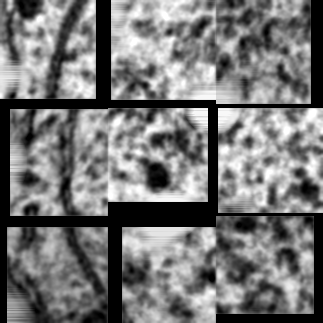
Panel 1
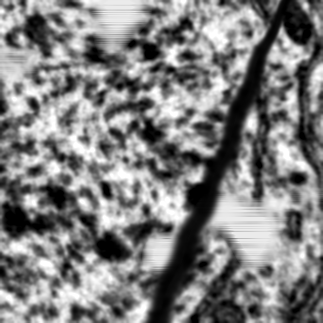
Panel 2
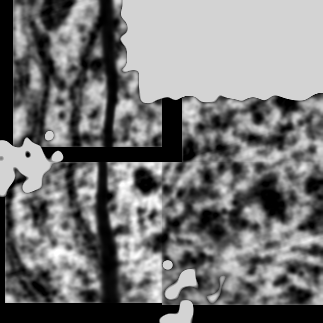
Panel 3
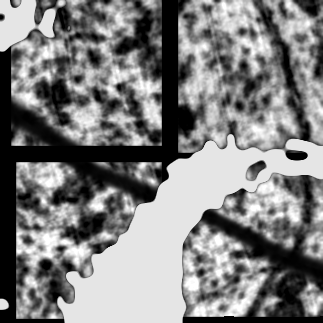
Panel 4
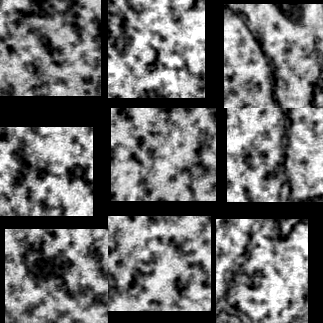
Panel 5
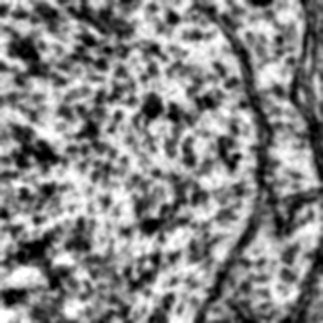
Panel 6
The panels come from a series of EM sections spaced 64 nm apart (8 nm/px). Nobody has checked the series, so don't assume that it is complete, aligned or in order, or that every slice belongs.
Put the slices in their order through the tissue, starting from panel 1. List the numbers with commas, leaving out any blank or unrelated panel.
1, 2, 3, 4, 5, 6

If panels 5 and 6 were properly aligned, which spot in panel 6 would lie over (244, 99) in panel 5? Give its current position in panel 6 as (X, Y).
(218, 88)

